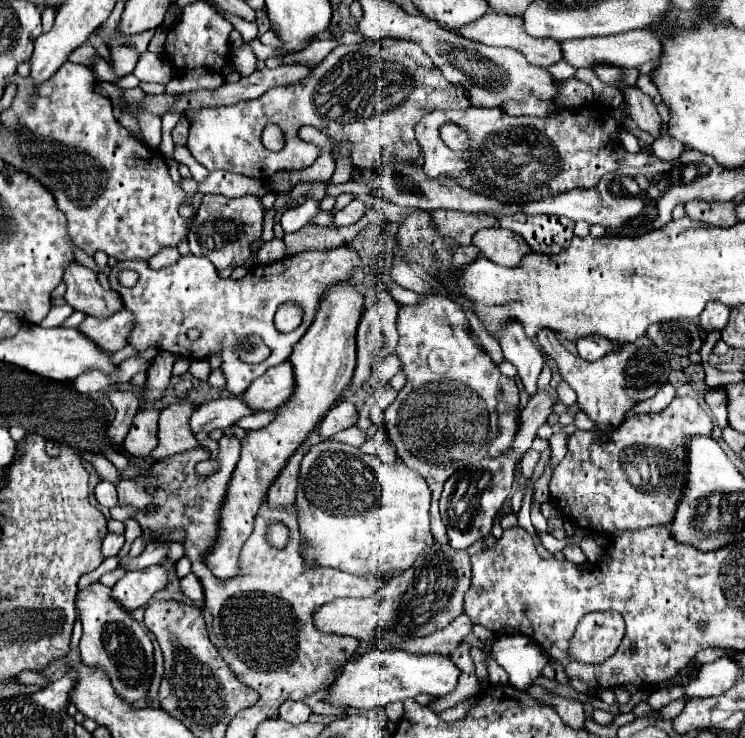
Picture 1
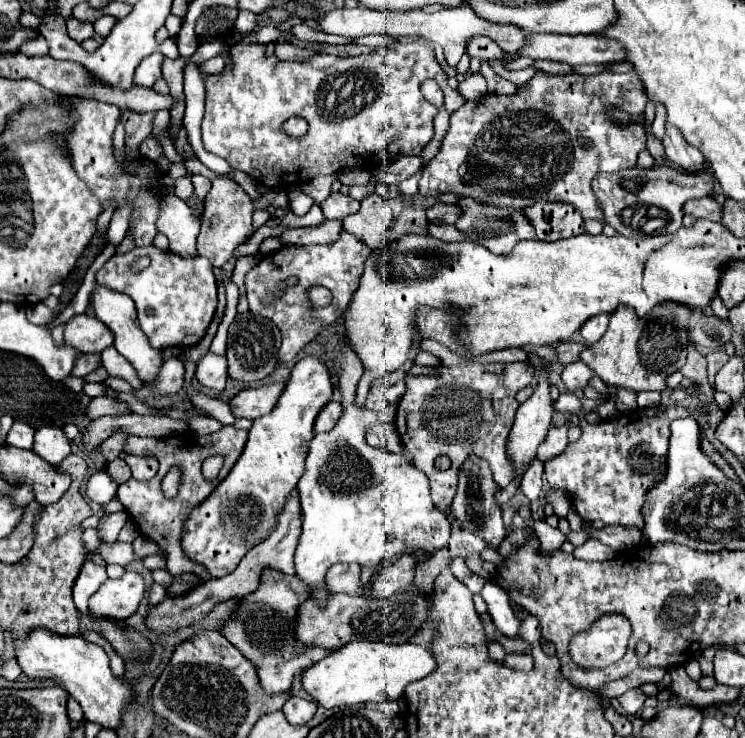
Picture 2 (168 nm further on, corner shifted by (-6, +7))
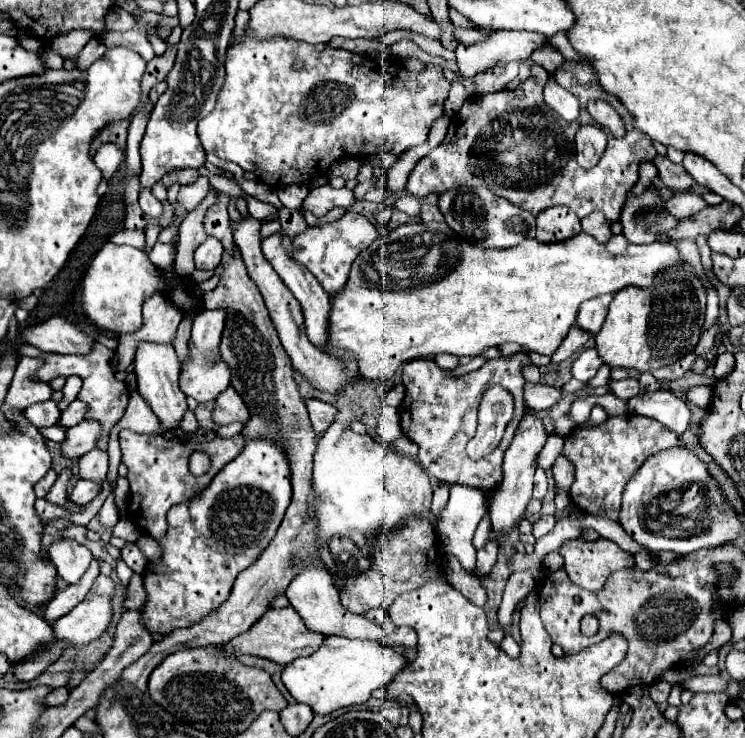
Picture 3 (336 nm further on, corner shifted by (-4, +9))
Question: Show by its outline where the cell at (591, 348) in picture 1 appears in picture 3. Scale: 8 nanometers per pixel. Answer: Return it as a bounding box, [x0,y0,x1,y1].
[576,295,612,335]

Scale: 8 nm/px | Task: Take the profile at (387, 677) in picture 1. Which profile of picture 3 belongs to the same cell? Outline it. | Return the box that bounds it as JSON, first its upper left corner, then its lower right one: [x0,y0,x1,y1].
[282,635,406,715]

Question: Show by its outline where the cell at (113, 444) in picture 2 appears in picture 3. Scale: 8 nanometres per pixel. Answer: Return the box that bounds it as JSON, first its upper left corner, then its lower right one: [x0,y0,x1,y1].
[80,447,108,483]

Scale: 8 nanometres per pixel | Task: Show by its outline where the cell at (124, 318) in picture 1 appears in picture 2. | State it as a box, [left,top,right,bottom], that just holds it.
[64,315,114,353]

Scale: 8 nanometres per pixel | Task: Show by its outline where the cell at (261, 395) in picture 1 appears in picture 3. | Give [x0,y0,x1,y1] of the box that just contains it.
[212,387,250,425]

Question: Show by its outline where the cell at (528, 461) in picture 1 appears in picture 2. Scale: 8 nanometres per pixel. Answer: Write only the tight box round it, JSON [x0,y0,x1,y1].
[520,461,544,501]

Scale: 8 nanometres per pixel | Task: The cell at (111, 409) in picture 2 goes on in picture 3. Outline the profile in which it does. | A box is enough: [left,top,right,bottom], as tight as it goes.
[60,399,86,427]

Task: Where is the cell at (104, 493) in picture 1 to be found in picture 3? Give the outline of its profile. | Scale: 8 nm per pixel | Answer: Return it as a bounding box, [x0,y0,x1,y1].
[70,479,102,505]

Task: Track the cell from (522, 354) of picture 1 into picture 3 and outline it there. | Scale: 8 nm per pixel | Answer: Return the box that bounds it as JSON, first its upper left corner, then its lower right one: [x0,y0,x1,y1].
[490,413,548,537]

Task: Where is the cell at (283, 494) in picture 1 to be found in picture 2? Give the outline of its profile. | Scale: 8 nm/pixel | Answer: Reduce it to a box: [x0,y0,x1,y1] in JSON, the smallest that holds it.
[146,491,302,635]

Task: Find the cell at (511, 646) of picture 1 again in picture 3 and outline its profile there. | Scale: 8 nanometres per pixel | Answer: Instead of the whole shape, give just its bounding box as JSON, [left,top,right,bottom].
[436,485,486,577]

